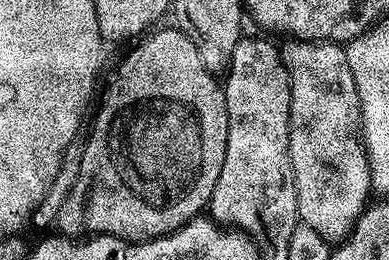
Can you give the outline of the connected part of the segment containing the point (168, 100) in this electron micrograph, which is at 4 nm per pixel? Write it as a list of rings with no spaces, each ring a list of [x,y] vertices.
[[[173,25],[161,30],[146,34],[128,48],[130,51],[122,57],[113,80],[105,87],[101,108],[97,116],[96,111],[92,116],[89,140],[83,143],[79,177],[55,222],[62,236],[113,235],[131,243],[144,243],[146,239],[158,239],[179,230],[208,208],[227,153],[229,118],[225,89],[218,76],[203,65],[203,57],[199,57],[191,37]]]

